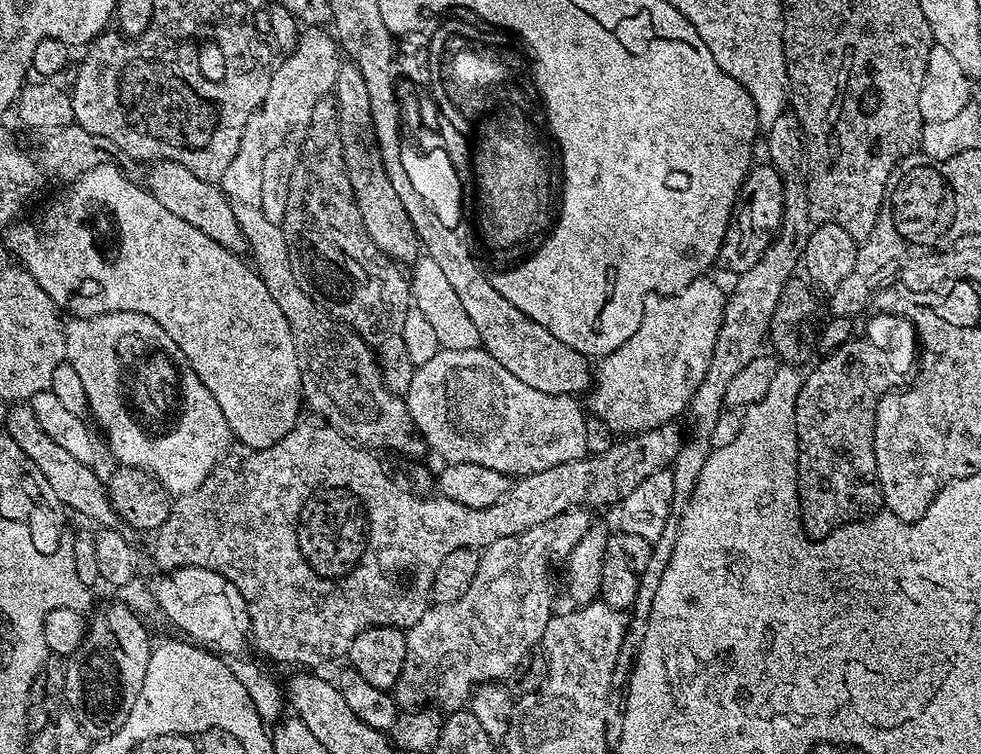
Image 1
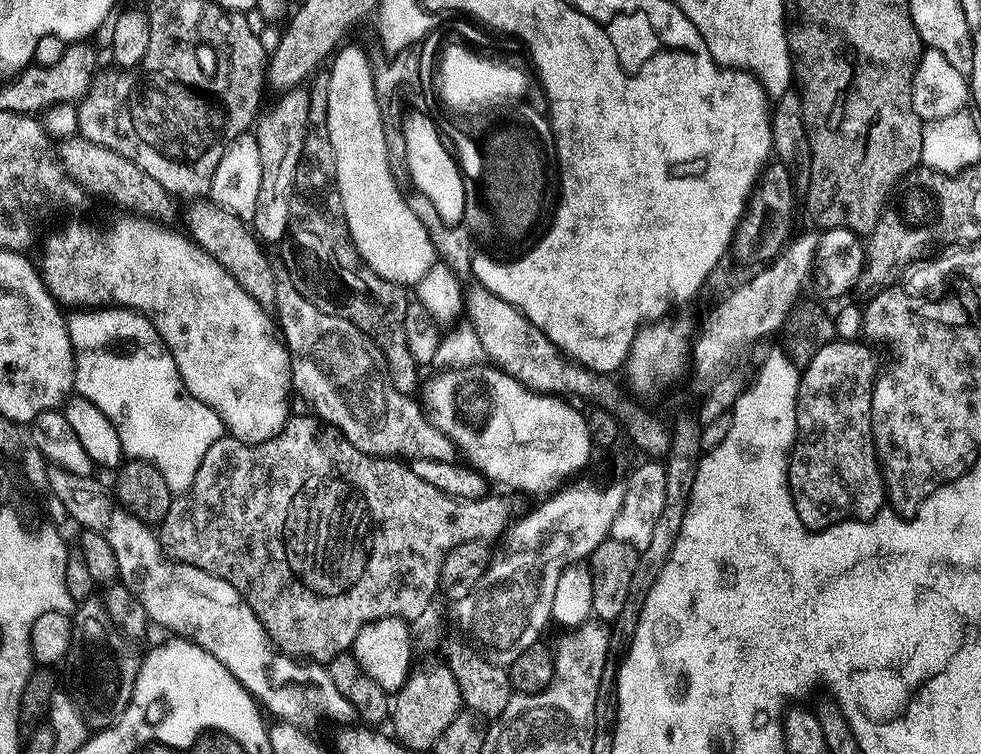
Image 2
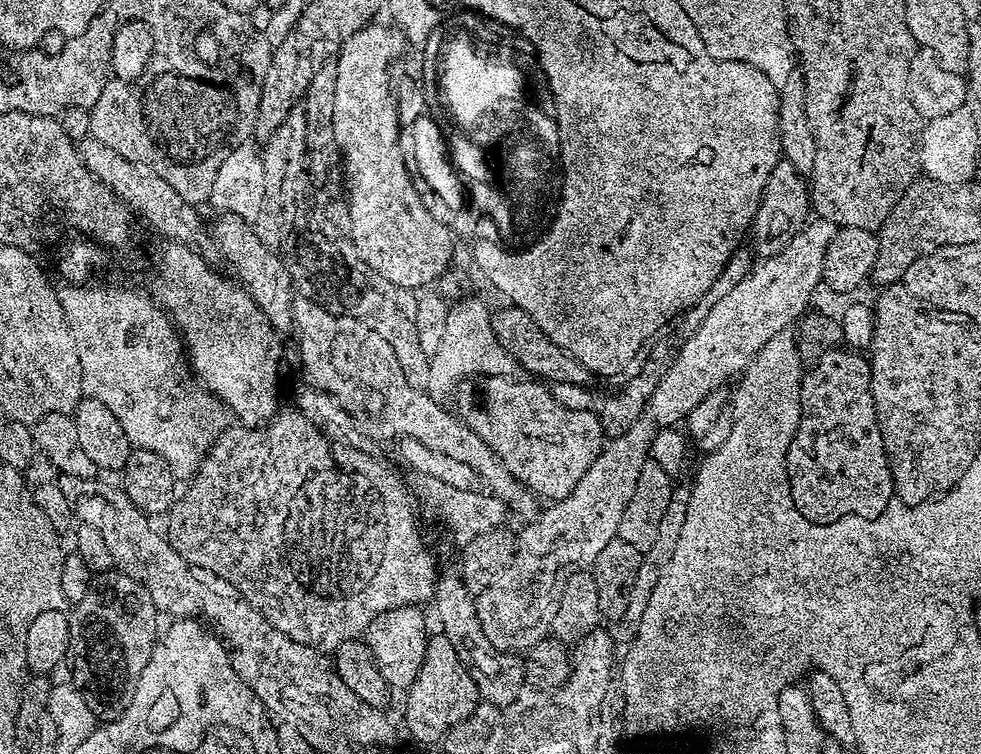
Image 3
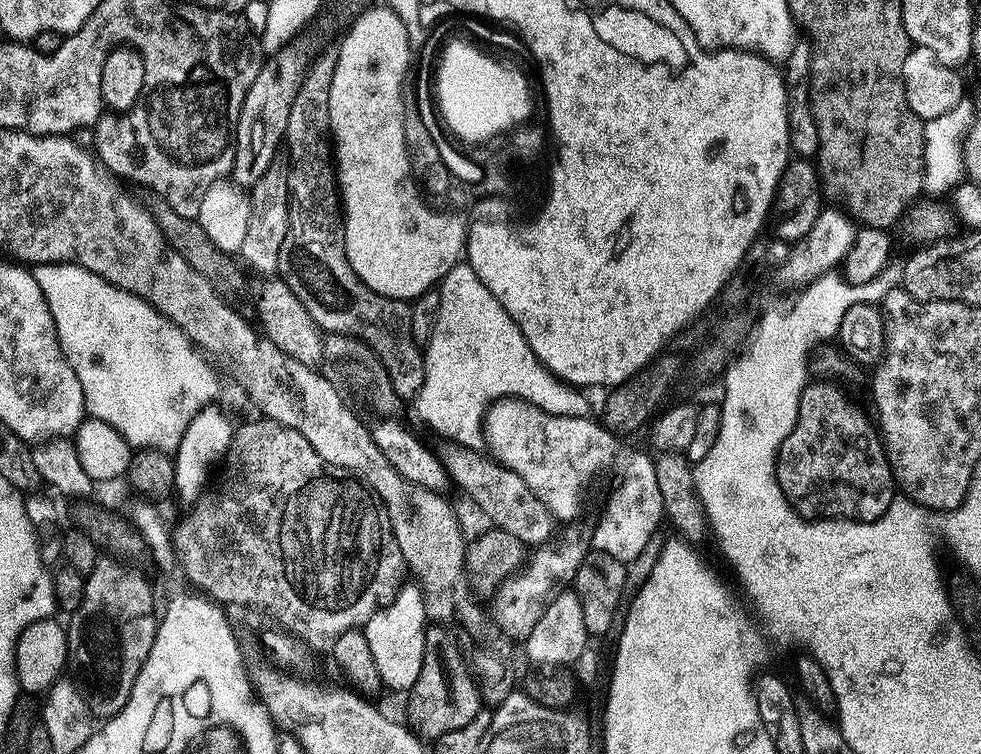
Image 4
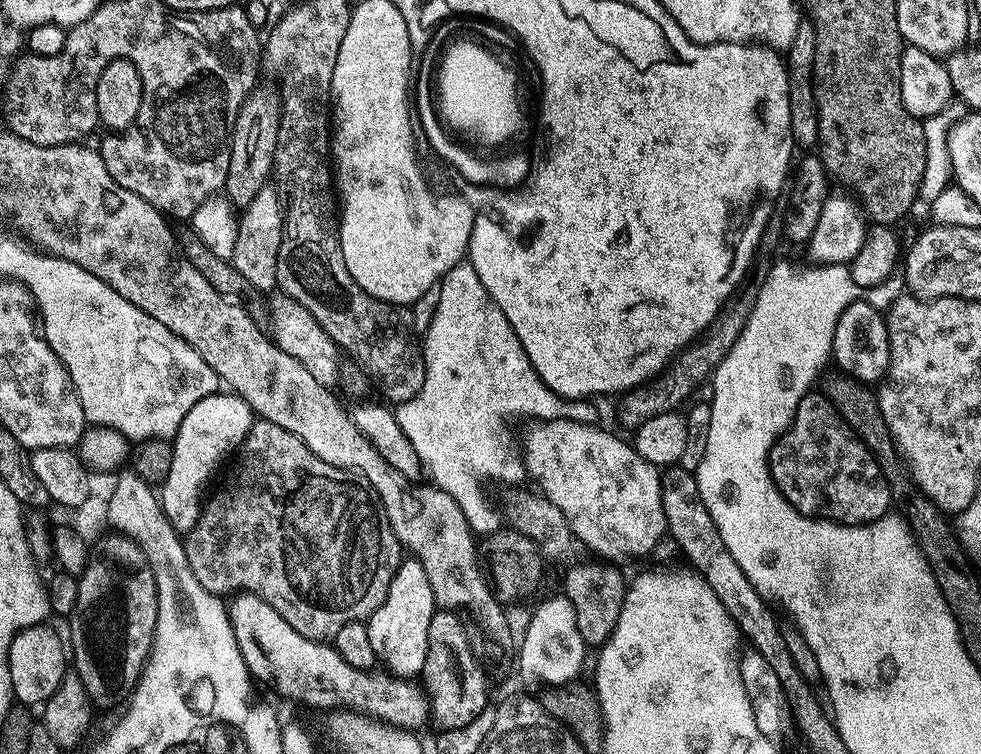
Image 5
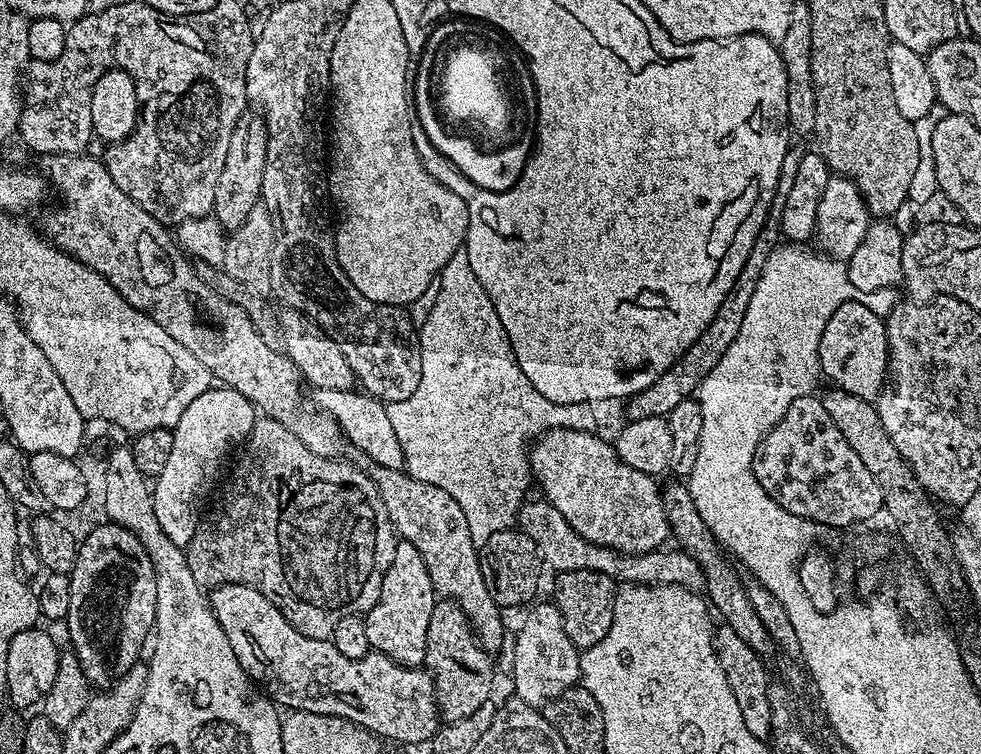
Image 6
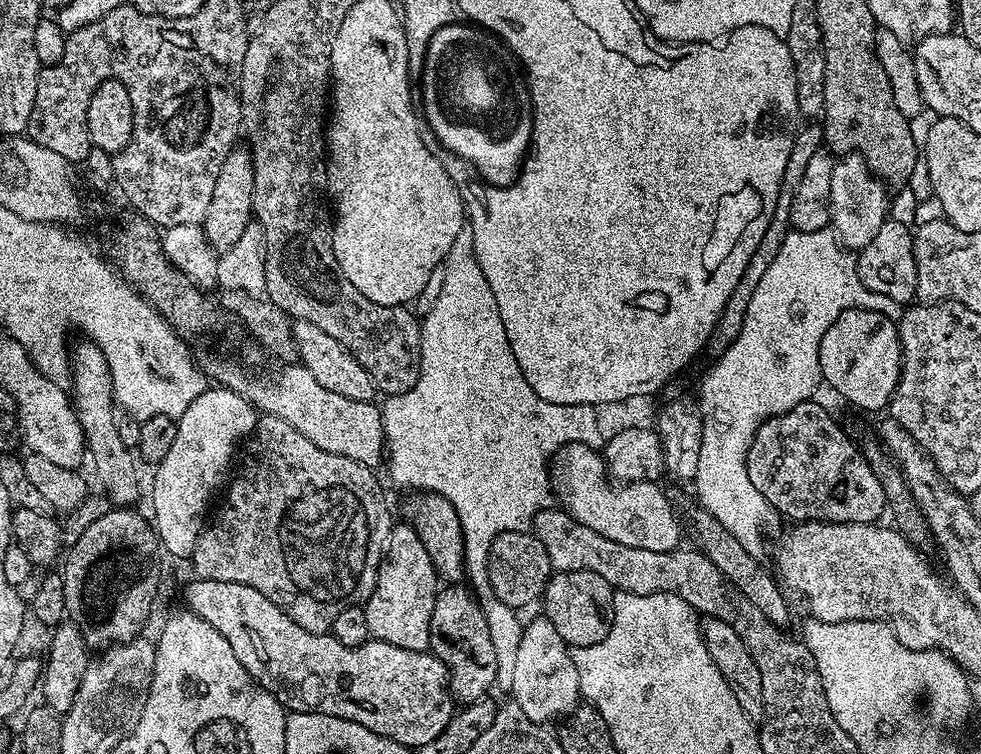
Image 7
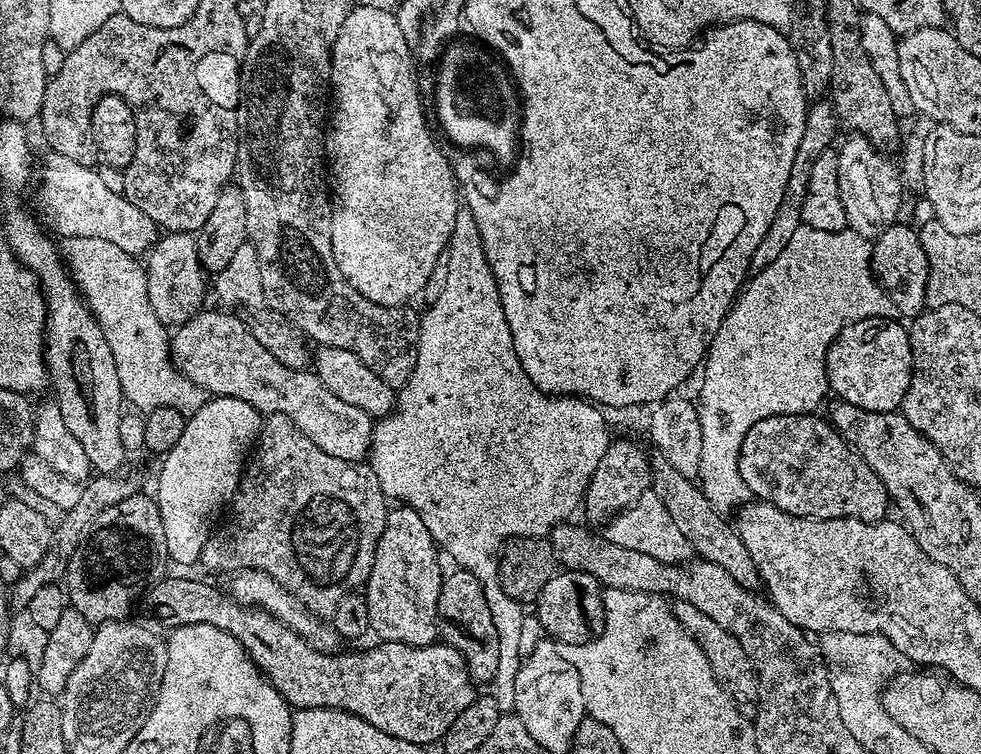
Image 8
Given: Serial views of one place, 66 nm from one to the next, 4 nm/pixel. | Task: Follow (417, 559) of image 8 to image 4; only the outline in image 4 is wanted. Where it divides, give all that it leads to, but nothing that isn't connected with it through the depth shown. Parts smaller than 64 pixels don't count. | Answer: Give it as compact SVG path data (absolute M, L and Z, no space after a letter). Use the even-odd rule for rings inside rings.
M412 582L401 587L394 602L377 610L364 623L362 630L366 634L366 643L374 654L381 685L387 691L389 688L392 692L407 694L412 691L414 682L418 682L418 674L422 674L424 634L428 623L428 615L424 613L424 595Z

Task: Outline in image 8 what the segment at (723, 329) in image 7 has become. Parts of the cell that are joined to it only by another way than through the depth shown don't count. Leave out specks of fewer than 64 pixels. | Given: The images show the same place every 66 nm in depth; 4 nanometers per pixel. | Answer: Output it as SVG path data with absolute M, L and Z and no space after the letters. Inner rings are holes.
M821 98L809 103L806 114L806 130L802 130L802 142L798 142L798 154L794 154L794 166L790 166L790 179L786 182L786 194L782 194L782 206L778 206L778 214L770 221L770 230L766 230L766 238L758 242L758 250L754 250L751 271L757 273L762 271L782 250L786 250L786 242L798 230L802 223L802 202L806 202L806 186L810 186L810 170L814 170L814 158L822 154L822 150L833 147L832 139L836 136L836 124L838 128L838 117L827 99Z

